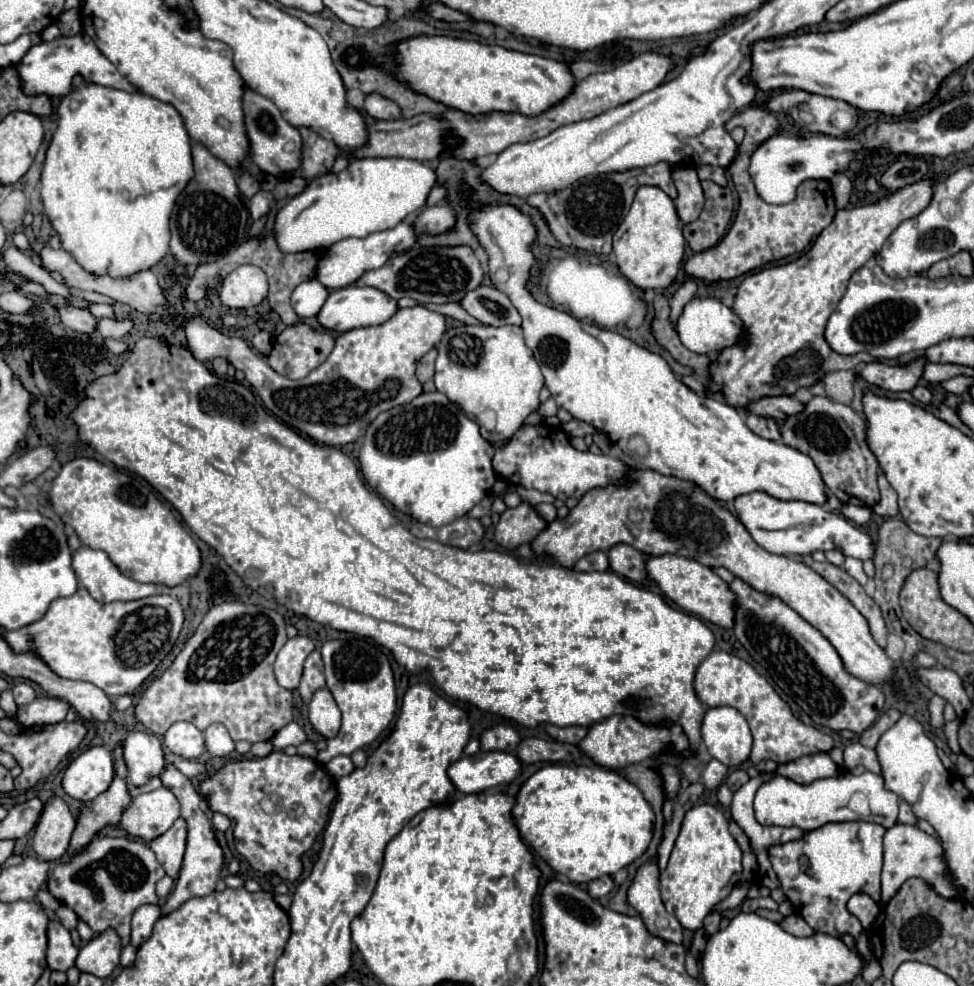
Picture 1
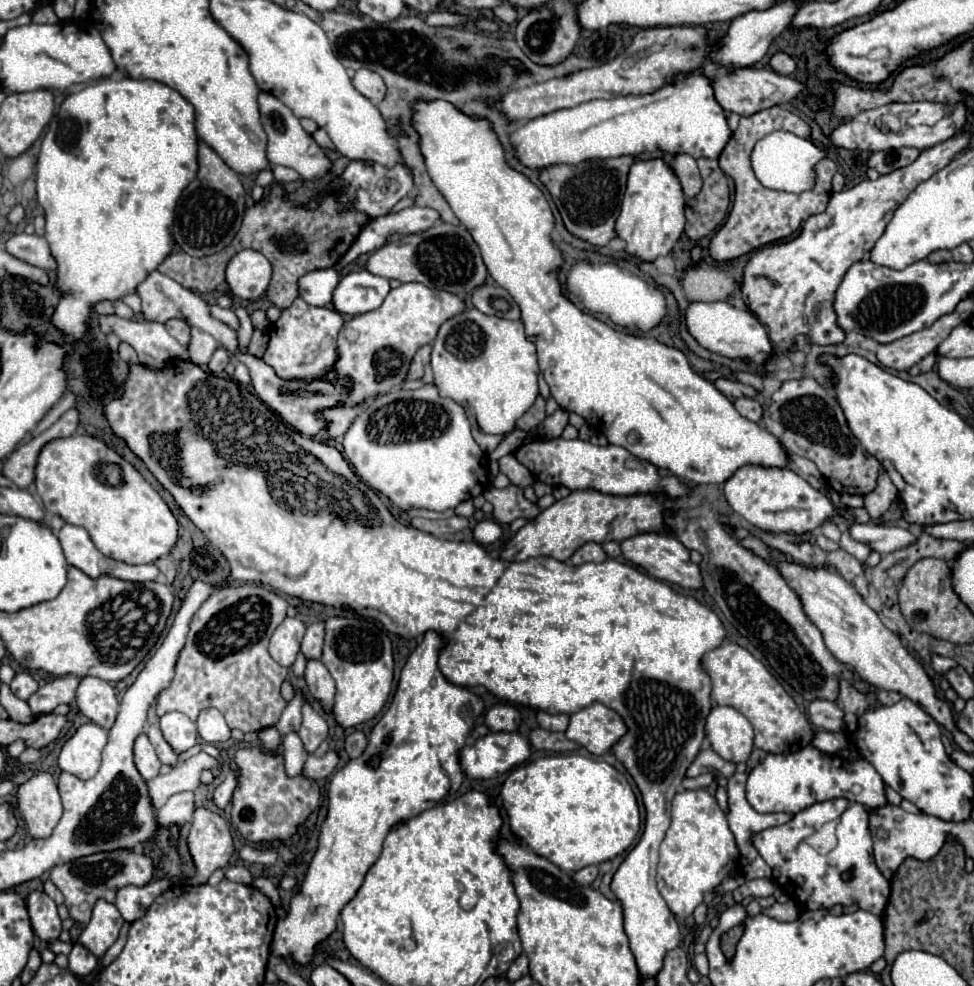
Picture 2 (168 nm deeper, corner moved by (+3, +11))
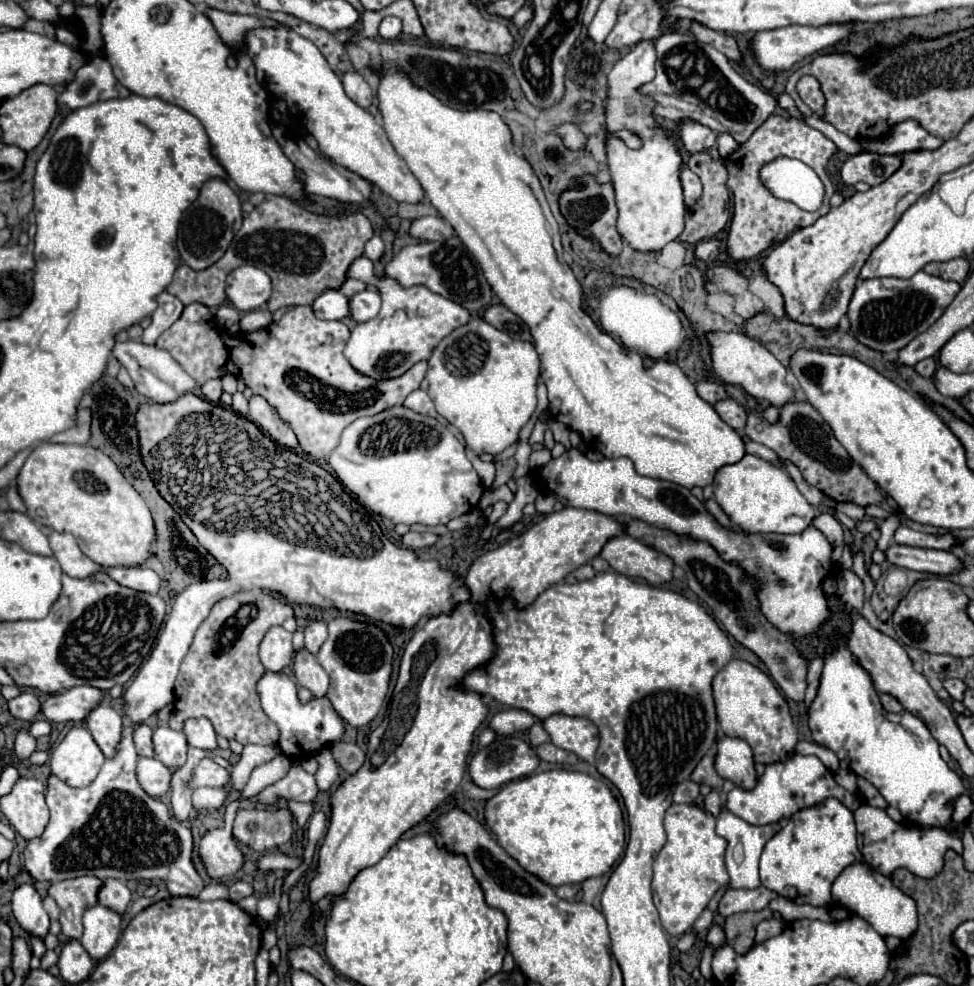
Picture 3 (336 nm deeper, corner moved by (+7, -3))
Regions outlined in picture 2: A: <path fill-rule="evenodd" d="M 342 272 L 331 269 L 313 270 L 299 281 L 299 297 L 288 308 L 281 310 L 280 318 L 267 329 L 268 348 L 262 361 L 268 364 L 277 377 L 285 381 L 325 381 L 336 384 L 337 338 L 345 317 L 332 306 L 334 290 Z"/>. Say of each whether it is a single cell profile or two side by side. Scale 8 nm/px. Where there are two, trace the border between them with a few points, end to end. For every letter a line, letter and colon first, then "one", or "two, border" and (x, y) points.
A: two, border (299, 297), (302, 297), (312, 305), (331, 306)

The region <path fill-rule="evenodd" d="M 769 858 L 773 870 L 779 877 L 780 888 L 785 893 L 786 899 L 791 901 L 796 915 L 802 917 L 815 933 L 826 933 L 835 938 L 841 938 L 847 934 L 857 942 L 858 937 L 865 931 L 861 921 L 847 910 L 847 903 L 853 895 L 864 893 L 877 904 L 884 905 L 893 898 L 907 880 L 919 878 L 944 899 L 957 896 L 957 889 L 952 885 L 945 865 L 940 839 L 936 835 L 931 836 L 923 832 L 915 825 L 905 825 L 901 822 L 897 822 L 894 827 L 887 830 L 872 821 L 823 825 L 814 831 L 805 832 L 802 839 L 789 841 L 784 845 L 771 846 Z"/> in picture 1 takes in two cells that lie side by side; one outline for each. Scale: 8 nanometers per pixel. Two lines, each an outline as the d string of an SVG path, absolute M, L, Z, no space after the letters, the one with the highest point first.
M872 821L834 823L805 832L797 841L769 848L769 858L779 877L780 888L791 901L796 915L802 917L815 933L826 933L835 938L847 934L856 942L864 933L861 921L847 910L847 903L853 895L864 893L881 904L885 832L881 825Z
M897 822L894 827L887 829L883 838L884 861L881 875L881 905L888 903L901 886L912 878L919 878L944 899L957 896L957 889L952 885L947 871L941 841L936 835L931 836L915 825L905 825Z

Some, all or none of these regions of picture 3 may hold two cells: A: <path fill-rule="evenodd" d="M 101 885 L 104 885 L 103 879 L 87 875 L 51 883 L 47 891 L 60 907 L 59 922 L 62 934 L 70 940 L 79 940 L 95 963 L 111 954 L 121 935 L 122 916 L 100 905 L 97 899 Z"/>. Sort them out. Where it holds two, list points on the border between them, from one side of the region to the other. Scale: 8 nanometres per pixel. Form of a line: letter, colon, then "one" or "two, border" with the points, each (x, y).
A: two, border (98, 903), (91, 905), (83, 912), (82, 932), (79, 939)

